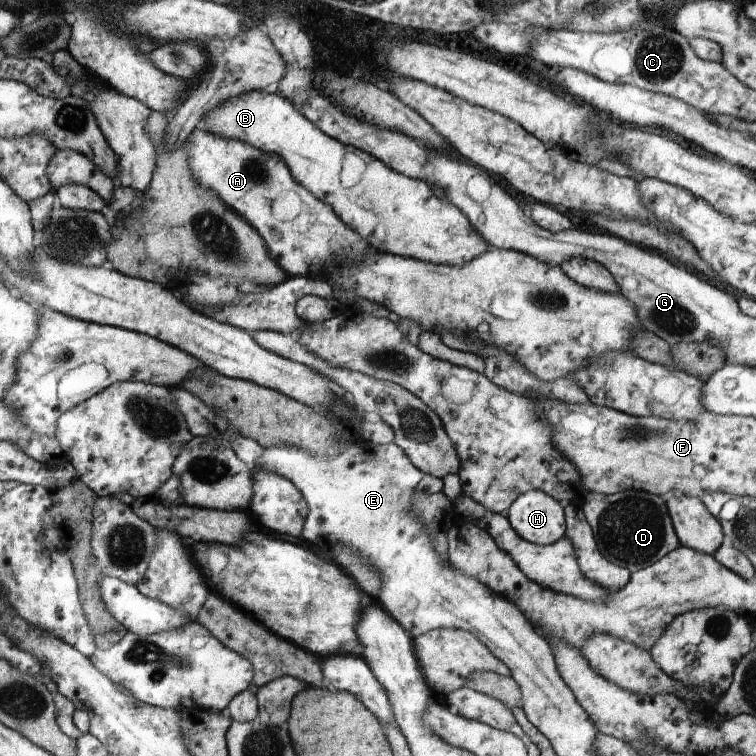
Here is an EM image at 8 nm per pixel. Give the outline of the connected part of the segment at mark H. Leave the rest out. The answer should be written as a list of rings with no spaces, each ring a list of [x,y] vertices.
[[[544,491],[521,494],[505,515],[510,526],[528,542],[550,545],[565,538],[565,507]]]

